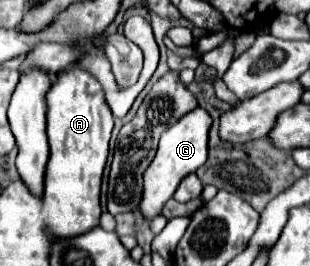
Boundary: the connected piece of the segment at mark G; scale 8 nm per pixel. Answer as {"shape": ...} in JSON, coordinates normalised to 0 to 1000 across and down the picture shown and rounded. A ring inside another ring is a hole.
{"shape":[[[632,406],[632,414],[606,421],[600,436],[587,436],[561,474],[548,474],[523,504],[510,571],[503,571],[497,602],[484,609],[484,632],[471,632],[471,654],[465,654],[458,767],[445,774],[445,797],[458,805],[458,820],[497,827],[503,812],[516,812],[535,752],[548,752],[561,737],[561,722],[568,722],[574,692],[587,684],[587,669],[632,647],[665,609],[677,466],[684,466],[684,451],[677,451],[671,421],[658,421],[652,406]]]}

